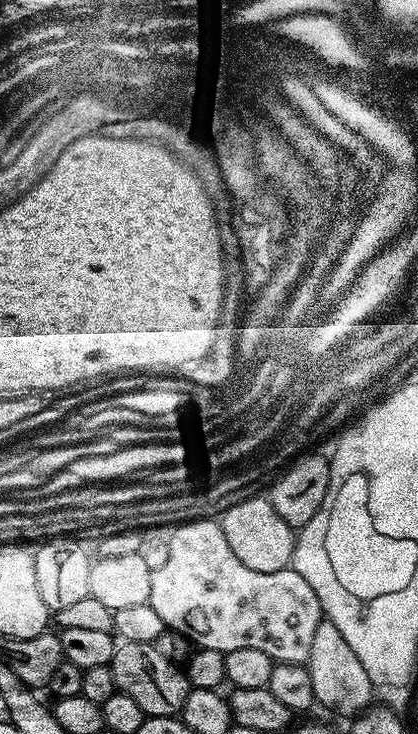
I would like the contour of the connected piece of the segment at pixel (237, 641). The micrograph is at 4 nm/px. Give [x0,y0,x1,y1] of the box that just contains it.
[147,518,322,665]

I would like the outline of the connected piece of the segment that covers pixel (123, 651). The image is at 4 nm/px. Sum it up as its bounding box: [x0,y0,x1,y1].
[110,641,190,717]

